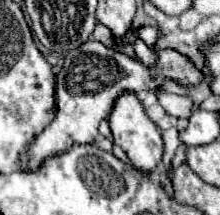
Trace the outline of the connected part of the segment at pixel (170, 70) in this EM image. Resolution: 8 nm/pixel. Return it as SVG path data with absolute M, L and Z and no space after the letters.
M87 40L83 46L71 50L65 56L63 70L57 74L57 114L55 120L33 140L33 146L23 162L23 170L39 170L47 158L55 154L67 152L73 144L91 144L97 138L99 122L107 118L111 112L113 100L119 92L139 92L139 90L155 90L165 80L179 80L183 84L195 84L201 80L201 72L179 52L175 50L161 50L157 60L157 78L151 76L151 70L143 66L139 60L133 60L113 48L103 46L97 40Z

